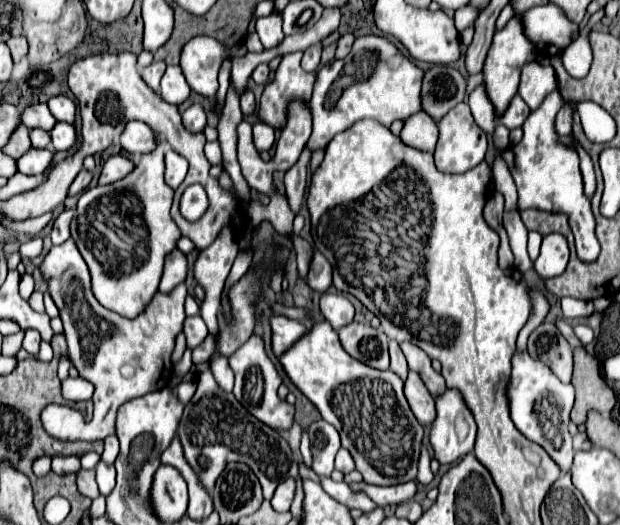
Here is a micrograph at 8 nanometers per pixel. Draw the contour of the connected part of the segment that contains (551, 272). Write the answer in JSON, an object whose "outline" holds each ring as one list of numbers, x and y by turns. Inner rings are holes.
{"outline":[[550,233,542,239,542,247,540,247,540,255,534,261,534,269,538,275,542,277,558,277,560,273,564,273,566,265,568,265,568,243,566,237,560,233]]}

